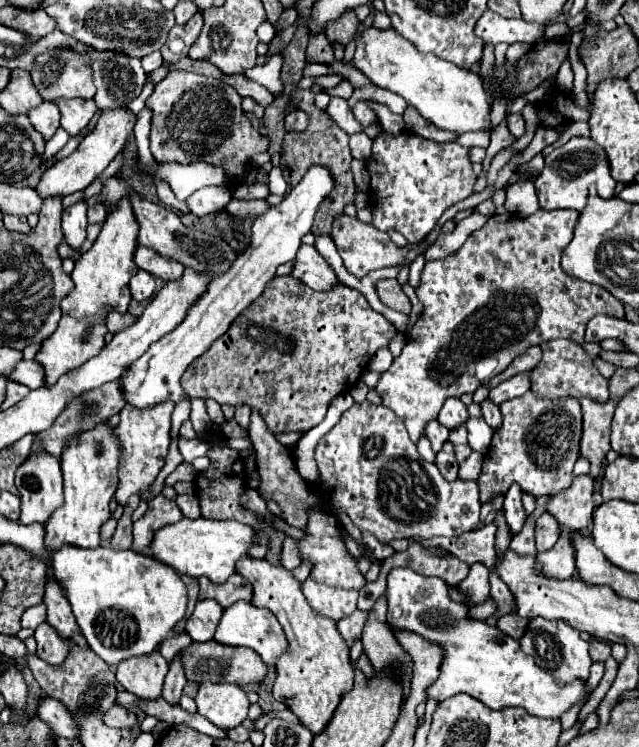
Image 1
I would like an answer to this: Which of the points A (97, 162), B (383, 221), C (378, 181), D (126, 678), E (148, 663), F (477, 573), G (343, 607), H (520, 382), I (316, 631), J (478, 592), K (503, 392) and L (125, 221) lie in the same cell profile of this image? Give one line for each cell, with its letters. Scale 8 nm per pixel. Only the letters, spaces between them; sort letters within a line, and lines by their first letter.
A
B C
D E
F J
G
H K
I
L

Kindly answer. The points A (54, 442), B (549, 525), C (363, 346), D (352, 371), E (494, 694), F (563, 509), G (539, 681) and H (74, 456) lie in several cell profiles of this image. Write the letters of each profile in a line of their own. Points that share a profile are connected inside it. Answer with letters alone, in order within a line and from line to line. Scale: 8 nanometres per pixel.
A
B
C D
E G
F
H

